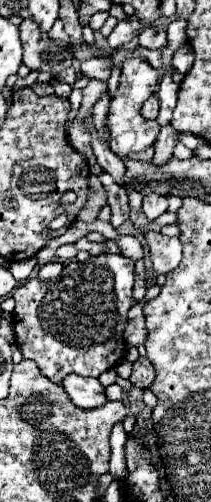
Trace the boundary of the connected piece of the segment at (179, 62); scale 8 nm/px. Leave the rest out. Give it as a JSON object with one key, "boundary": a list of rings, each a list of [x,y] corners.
{"boundary":[[[184,44],[184,46],[180,46],[176,52],[174,52],[174,56],[172,56],[172,66],[174,66],[174,70],[178,70],[182,76],[192,68],[192,60],[194,60],[194,56],[192,56],[192,46],[190,44]]]}

